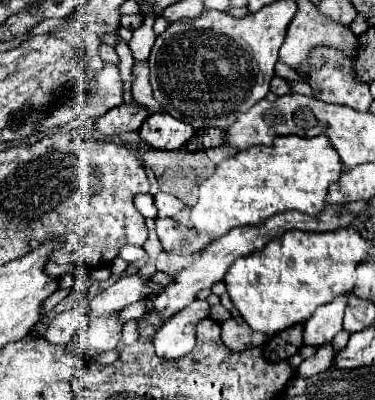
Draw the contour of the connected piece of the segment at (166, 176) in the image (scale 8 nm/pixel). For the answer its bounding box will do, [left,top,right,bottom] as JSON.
[144,149,216,207]

